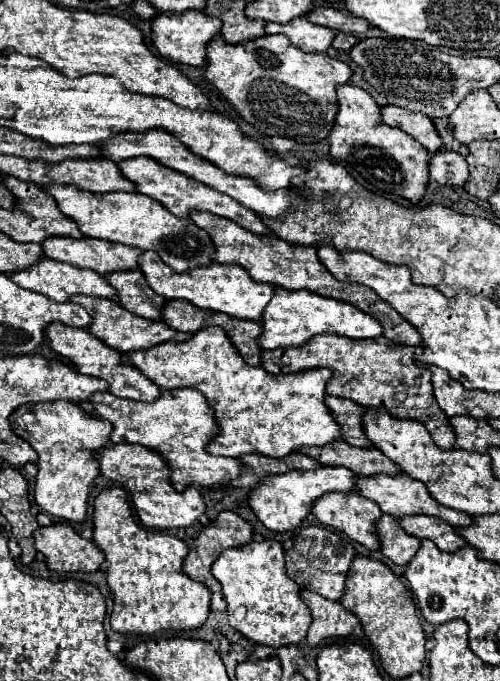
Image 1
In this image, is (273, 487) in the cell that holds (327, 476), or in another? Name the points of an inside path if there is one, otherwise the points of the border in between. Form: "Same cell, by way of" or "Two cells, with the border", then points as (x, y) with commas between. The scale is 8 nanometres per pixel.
Same cell, by way of (300, 483)

